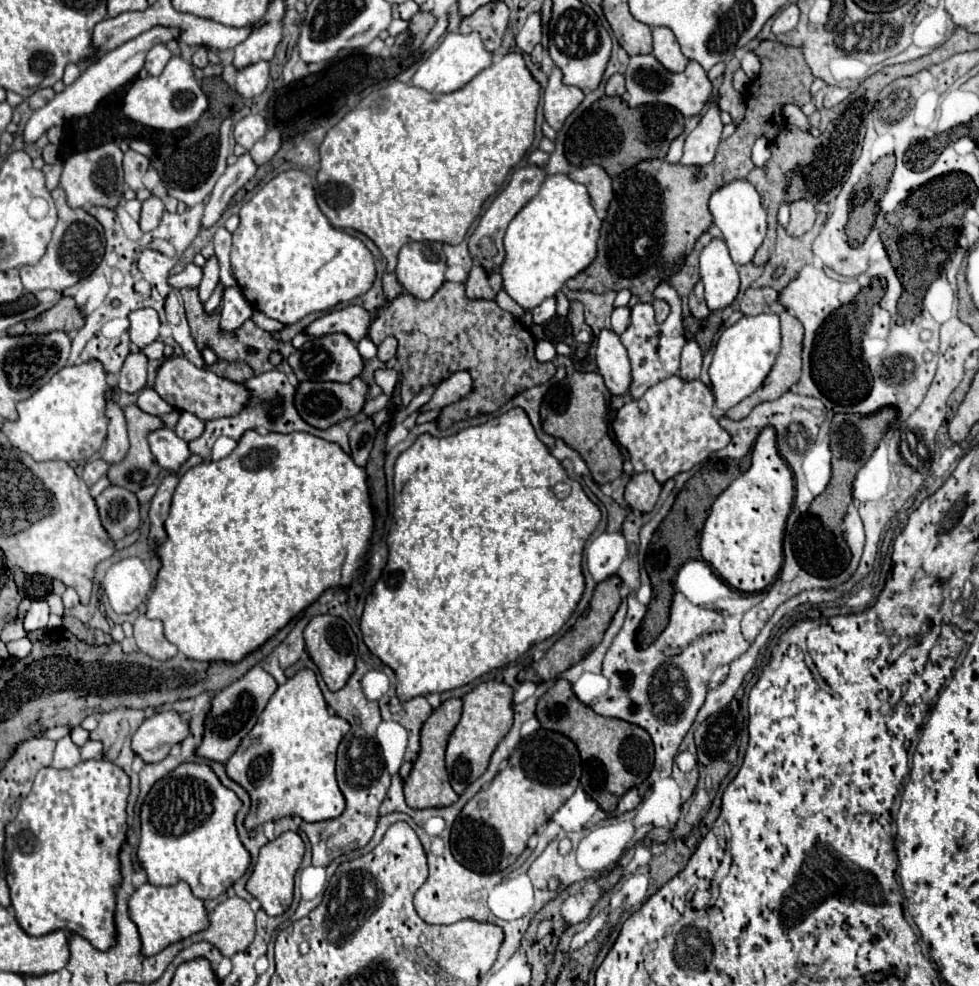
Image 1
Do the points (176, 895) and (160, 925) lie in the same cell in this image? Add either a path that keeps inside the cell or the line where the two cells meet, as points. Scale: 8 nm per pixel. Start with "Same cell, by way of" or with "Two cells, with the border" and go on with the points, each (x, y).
Same cell, by way of (168, 924)

